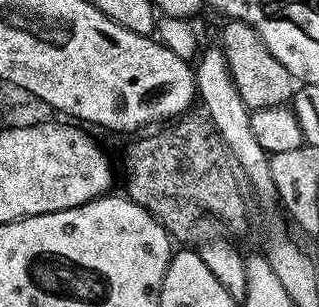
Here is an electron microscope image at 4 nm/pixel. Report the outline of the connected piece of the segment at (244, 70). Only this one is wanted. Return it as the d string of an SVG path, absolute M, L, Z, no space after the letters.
M228 20L226 24L223 34L217 41L228 61L228 69L236 83L237 91L240 92L241 99L252 111L286 106L297 89L297 82L290 71L272 55L269 47L265 47L261 35L257 35L257 31L249 27L249 23Z

